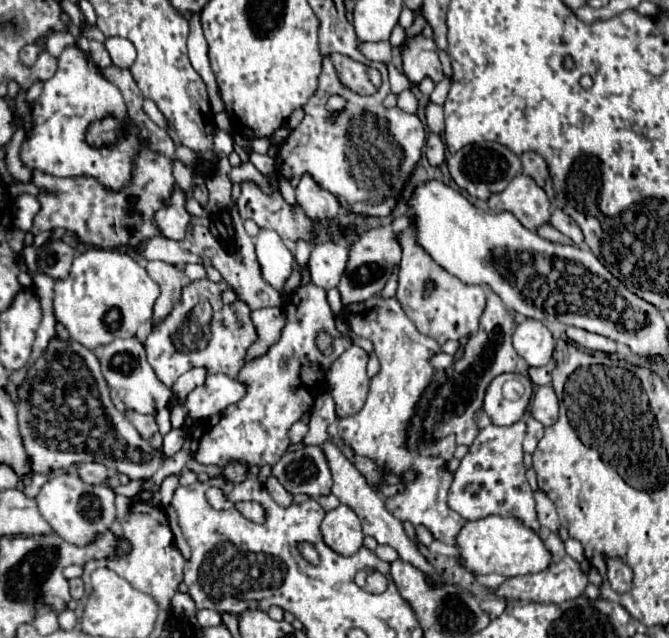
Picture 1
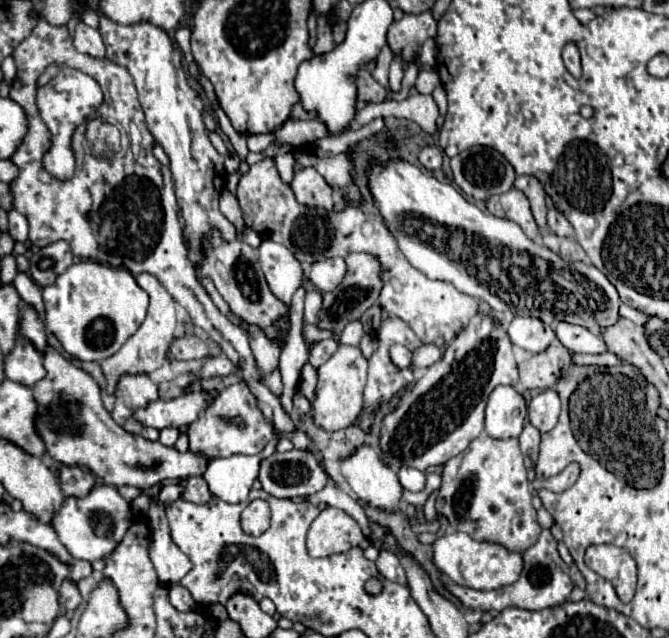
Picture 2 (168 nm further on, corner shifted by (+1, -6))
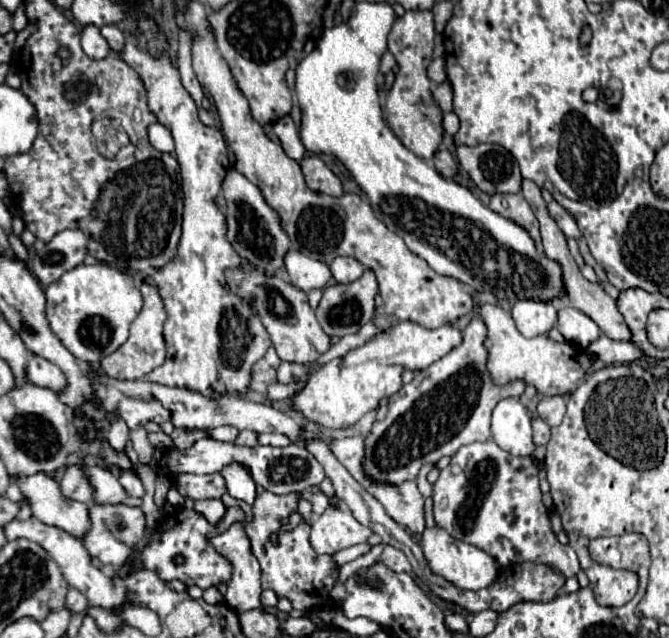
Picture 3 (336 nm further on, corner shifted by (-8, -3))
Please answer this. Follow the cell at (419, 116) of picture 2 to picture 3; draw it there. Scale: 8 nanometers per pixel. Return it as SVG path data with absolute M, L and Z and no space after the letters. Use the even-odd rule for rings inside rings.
M447 80L435 86L433 96L439 102L439 106L441 106L443 112L451 112L453 110L453 90L451 90L451 84Z

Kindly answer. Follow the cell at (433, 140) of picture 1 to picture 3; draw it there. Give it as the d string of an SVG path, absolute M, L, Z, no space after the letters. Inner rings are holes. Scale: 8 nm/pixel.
M439 150L439 152L435 154L435 170L437 170L441 176L447 176L447 180L455 176L455 172L457 172L457 162L455 162L455 158L453 158L453 154L451 154L449 150Z

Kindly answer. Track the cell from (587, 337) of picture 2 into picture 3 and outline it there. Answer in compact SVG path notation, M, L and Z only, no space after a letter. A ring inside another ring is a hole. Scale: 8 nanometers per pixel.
M573 306L561 308L557 312L557 328L565 340L577 348L587 348L589 342L599 338L599 326L583 312Z

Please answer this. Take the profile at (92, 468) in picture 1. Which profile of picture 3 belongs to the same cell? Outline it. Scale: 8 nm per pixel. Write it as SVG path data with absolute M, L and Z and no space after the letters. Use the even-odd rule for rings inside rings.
M79 466L67 468L63 480L59 482L59 488L61 488L63 496L67 496L69 500L77 500L77 502L91 502L93 500L91 486Z

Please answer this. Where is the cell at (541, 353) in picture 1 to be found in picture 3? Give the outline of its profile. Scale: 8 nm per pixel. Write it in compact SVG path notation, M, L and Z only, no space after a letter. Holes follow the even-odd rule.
M517 300L511 314L517 330L527 338L547 334L557 322L557 310L551 300Z

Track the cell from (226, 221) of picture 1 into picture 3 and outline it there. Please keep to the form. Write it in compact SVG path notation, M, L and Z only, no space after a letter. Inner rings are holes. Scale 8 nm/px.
M241 268L241 270L227 270L227 284L231 286L231 290L237 296L241 296L245 300L253 300L251 306L261 316L261 322L265 324L265 328L271 336L271 342L281 360L309 364L309 362L315 362L323 352L329 350L331 338L319 328L315 312L309 306L307 294L303 290L295 288L295 284L291 284L289 280L285 280L281 276L267 278L265 274L253 270L253 268L251 268L251 272Z

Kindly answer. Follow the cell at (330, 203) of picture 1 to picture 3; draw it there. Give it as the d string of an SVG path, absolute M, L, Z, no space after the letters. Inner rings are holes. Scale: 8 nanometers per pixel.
M305 156L301 160L301 170L305 174L305 182L311 190L329 194L329 196L341 196L341 180L329 170L329 166L319 156Z

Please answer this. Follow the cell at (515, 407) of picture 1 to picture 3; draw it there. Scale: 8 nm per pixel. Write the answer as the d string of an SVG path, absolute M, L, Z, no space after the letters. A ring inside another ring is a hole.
M505 398L495 406L491 436L513 456L533 456L535 444L531 438L531 416L519 398Z

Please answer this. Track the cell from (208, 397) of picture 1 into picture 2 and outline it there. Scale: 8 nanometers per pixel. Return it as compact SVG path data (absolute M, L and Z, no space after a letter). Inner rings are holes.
M196 391L196 393L186 393L170 401L154 401L146 409L138 409L134 413L134 419L138 419L144 427L176 427L184 431L190 423L198 419L198 415L206 409L208 401L214 399L212 391Z

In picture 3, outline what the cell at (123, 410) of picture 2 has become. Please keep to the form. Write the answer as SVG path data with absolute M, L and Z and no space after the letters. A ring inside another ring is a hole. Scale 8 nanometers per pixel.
M123 420L111 422L111 428L109 428L105 440L109 442L111 448L115 448L115 452L123 452L125 442L127 442L127 424L123 424Z

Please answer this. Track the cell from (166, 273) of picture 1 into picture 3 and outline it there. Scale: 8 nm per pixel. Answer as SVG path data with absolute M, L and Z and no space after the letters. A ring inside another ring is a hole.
M141 284L141 294L143 294L143 308L139 312L139 316L135 318L135 322L131 324L131 332L125 344L121 344L113 354L105 356L101 360L101 368L105 374L109 374L111 378L119 378L119 380L137 380L137 378L145 378L153 368L161 366L165 362L165 340L163 340L163 322L167 318L161 296L157 292L157 288L149 286L149 284Z

